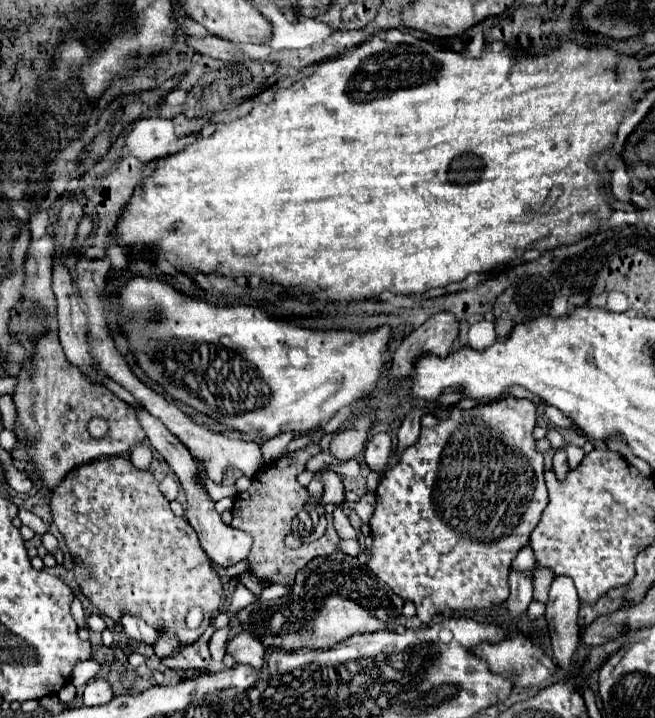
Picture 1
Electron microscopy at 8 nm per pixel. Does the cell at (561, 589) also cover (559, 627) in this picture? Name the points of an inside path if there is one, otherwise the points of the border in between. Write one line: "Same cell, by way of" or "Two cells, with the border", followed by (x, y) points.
Same cell, by way of (559, 608)

